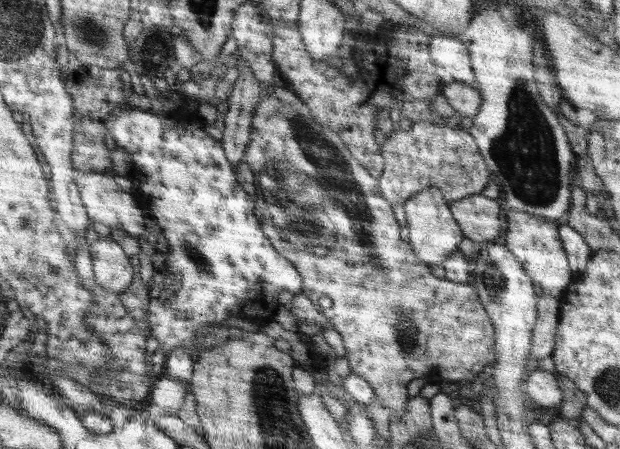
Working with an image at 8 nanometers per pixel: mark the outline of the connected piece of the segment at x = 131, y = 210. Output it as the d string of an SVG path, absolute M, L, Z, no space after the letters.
M76 171L75 181L81 194L82 203L88 210L89 218L97 223L102 223L111 229L123 229L128 235L140 238L144 233L144 219L142 211L136 207L132 195L124 193L112 179L100 173L81 173Z

